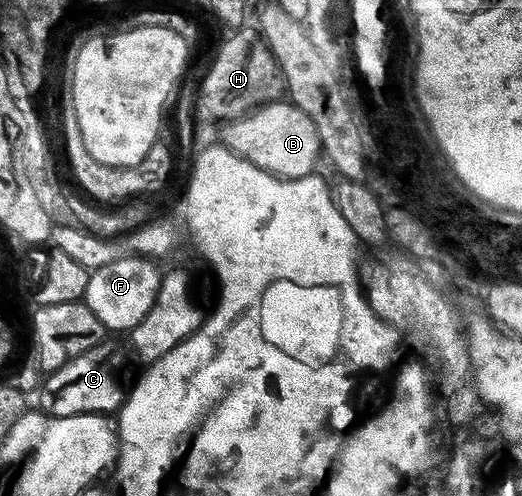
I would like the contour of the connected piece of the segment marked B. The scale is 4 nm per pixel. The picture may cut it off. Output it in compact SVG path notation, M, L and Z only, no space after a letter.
M284 99L269 101L243 117L229 120L224 129L223 144L277 177L306 177L313 172L316 160L321 160L320 136L314 123L297 107Z

